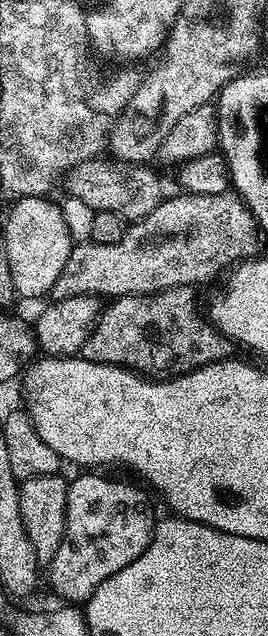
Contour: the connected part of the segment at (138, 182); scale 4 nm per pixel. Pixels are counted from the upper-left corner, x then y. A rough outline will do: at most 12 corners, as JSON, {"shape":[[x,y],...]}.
{"shape":[[86,159],[72,198],[95,212],[144,219],[165,197],[146,164]]}

